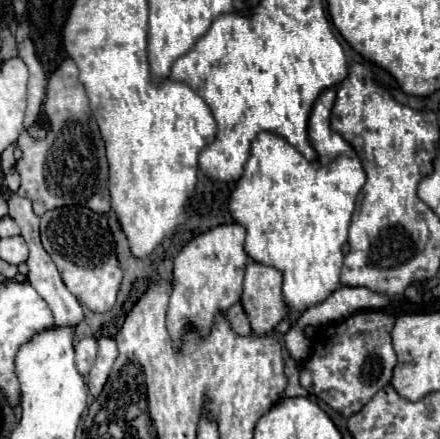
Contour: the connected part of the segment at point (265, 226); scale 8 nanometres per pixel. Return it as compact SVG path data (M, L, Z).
M327 88L317 98L313 112L309 116L309 142L317 150L319 160L305 160L289 142L283 138L263 132L257 136L251 148L251 158L245 164L245 172L237 182L231 200L229 212L237 224L247 230L245 252L253 262L273 266L283 274L283 300L285 306L297 312L303 312L315 304L321 304L327 296L339 288L339 272L343 264L343 244L347 240L347 230L351 224L351 214L355 210L355 198L365 184L365 170L357 162L353 148L329 126L331 108L335 102L335 88Z

